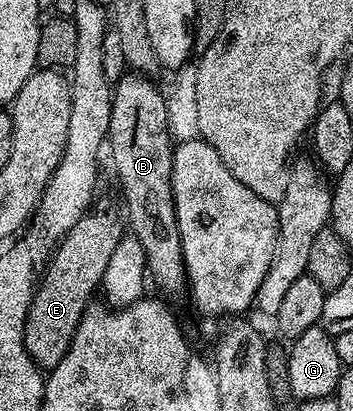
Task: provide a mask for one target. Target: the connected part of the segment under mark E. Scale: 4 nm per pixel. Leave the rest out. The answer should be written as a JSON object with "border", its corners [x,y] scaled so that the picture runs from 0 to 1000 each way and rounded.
{"border":[[[297,511],[266,516],[224,533],[218,547],[170,584],[85,737],[65,839],[113,898],[156,895],[190,856],[227,776],[249,757],[258,713],[266,706],[272,713],[283,698],[309,630],[354,569],[346,538],[337,540],[326,523]]]}

